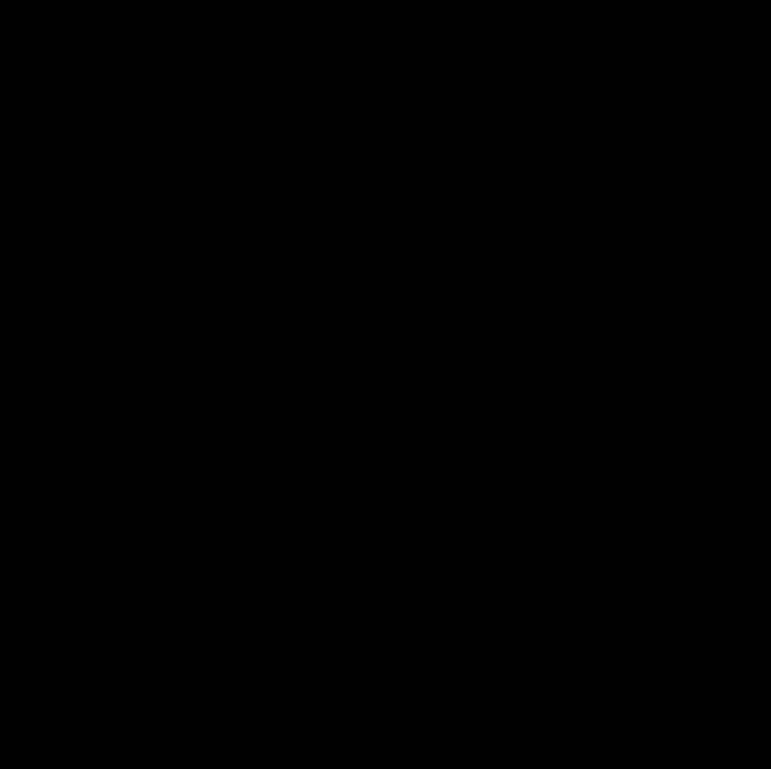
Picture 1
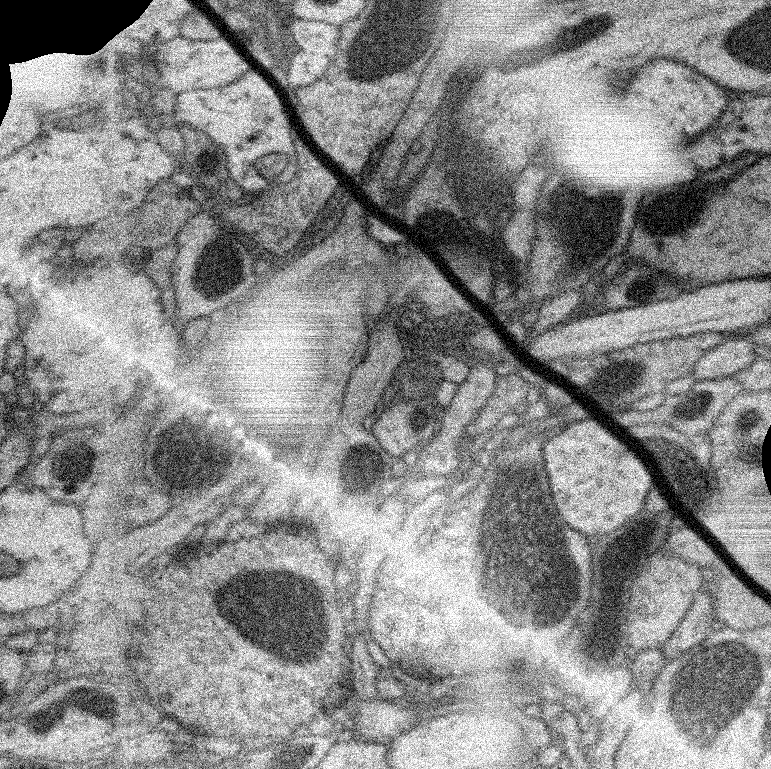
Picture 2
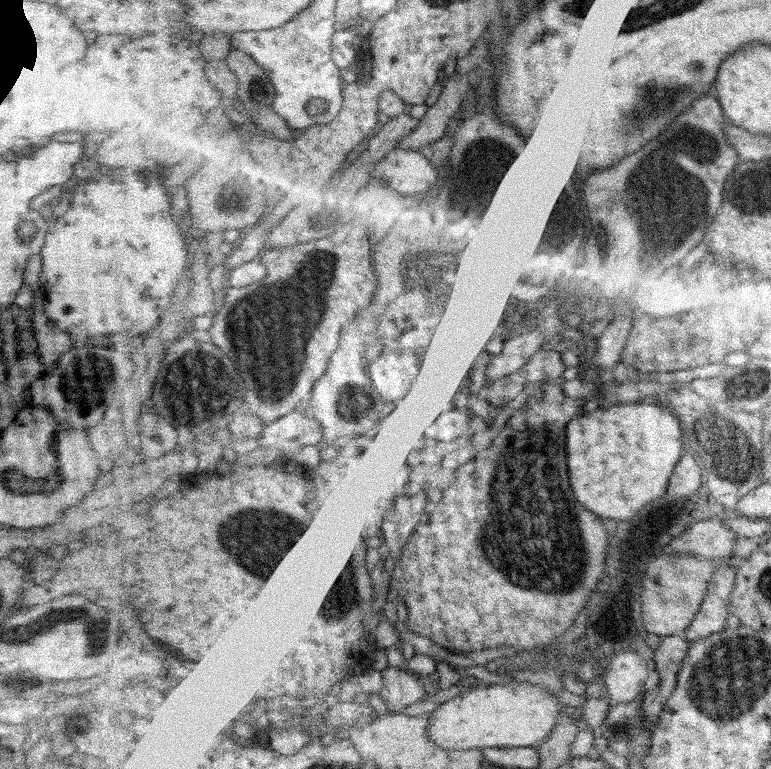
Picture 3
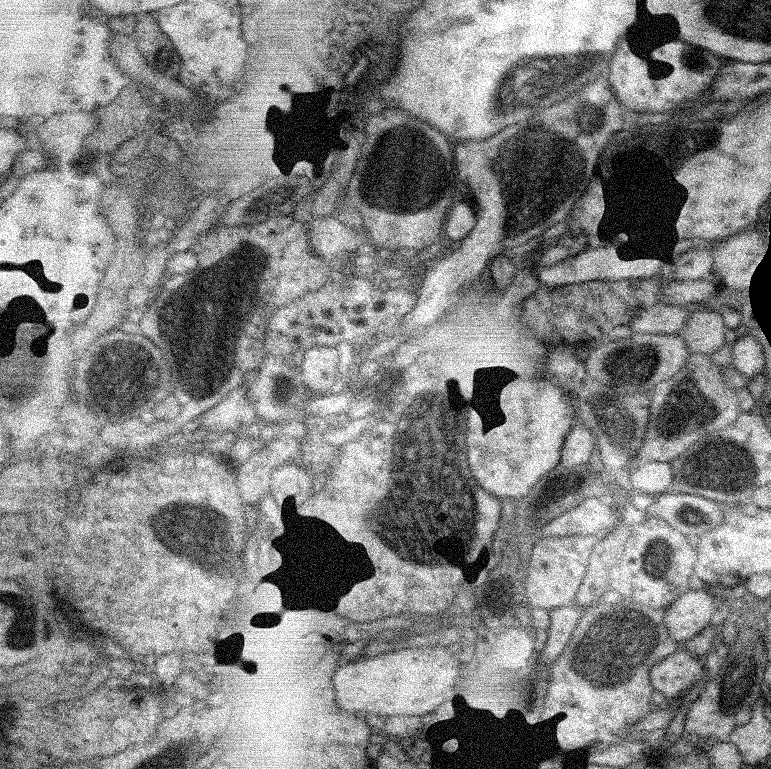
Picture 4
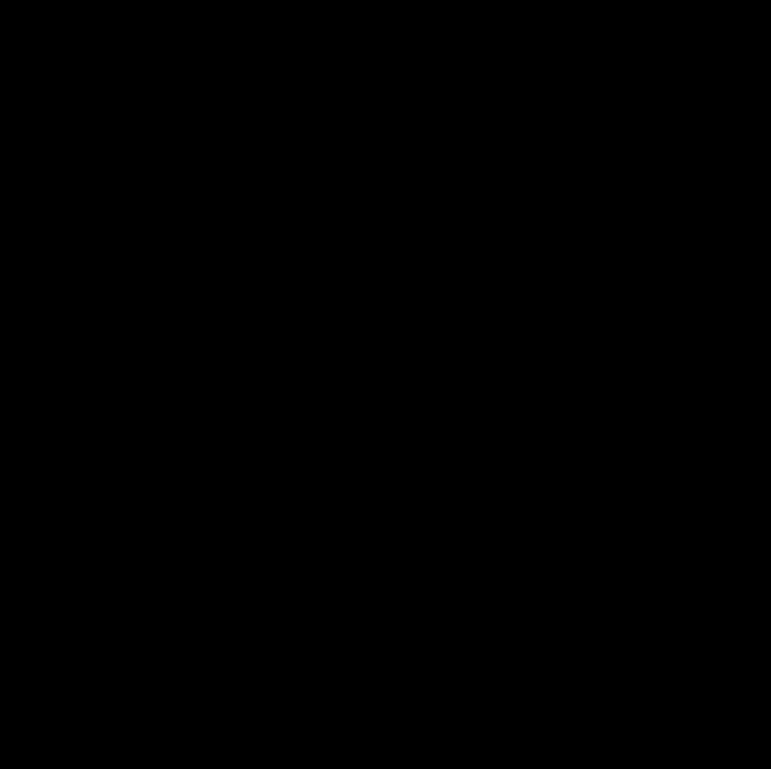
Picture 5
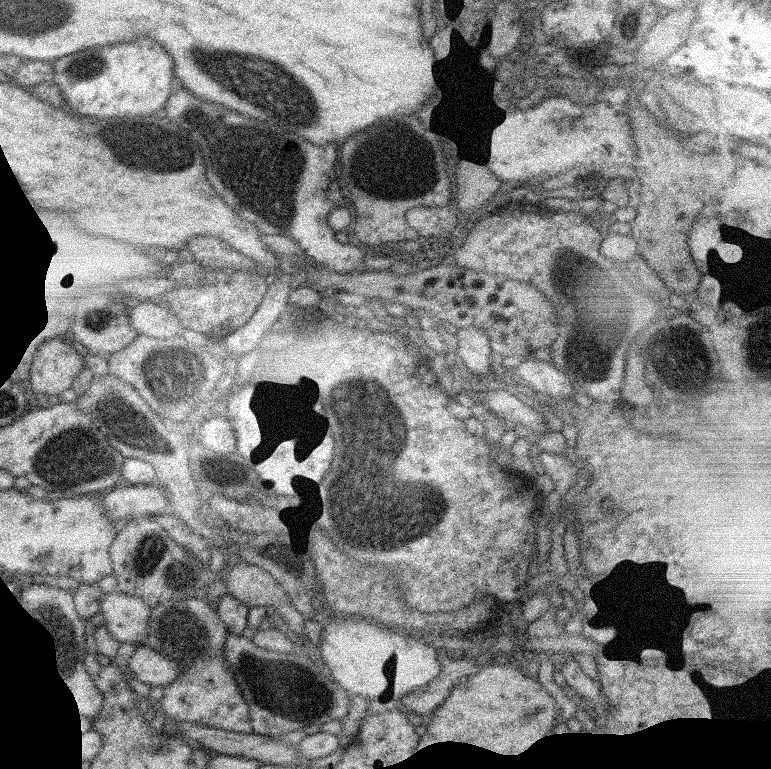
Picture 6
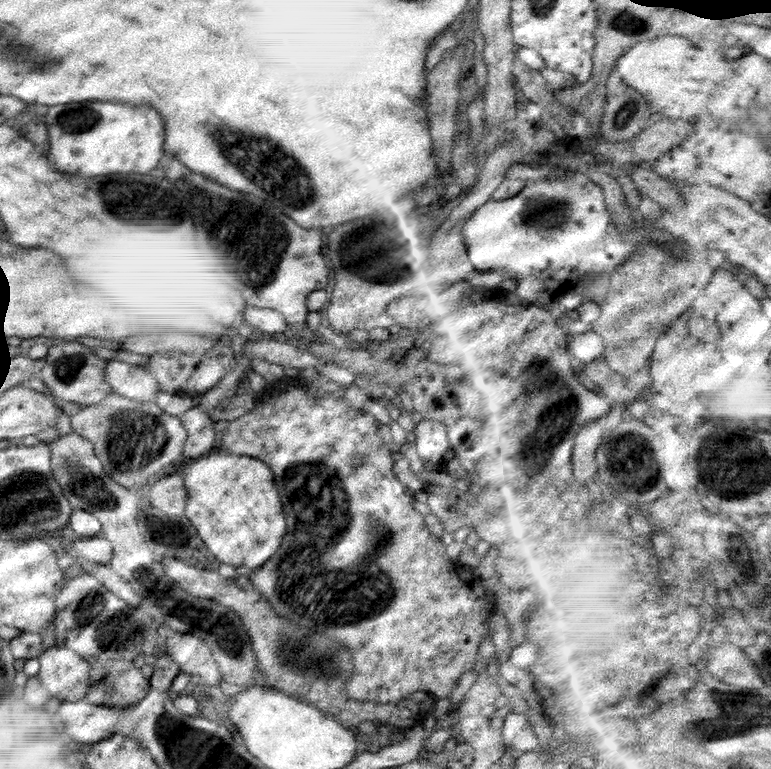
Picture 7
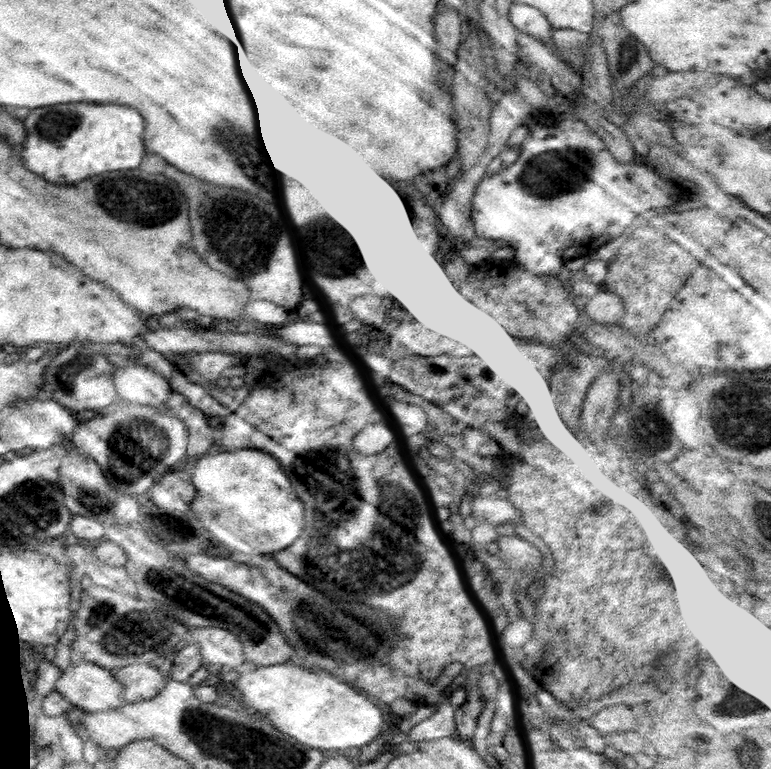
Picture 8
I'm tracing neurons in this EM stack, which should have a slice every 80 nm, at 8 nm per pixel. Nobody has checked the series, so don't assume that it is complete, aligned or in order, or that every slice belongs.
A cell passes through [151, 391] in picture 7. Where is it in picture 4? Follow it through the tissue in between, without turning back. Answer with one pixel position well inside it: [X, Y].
[667, 320]

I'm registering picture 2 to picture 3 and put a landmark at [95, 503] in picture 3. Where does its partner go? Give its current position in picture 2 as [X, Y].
[85, 578]

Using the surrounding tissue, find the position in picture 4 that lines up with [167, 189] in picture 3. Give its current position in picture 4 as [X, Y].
[102, 178]

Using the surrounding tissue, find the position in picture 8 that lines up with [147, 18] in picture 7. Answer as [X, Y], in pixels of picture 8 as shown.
[127, 12]

